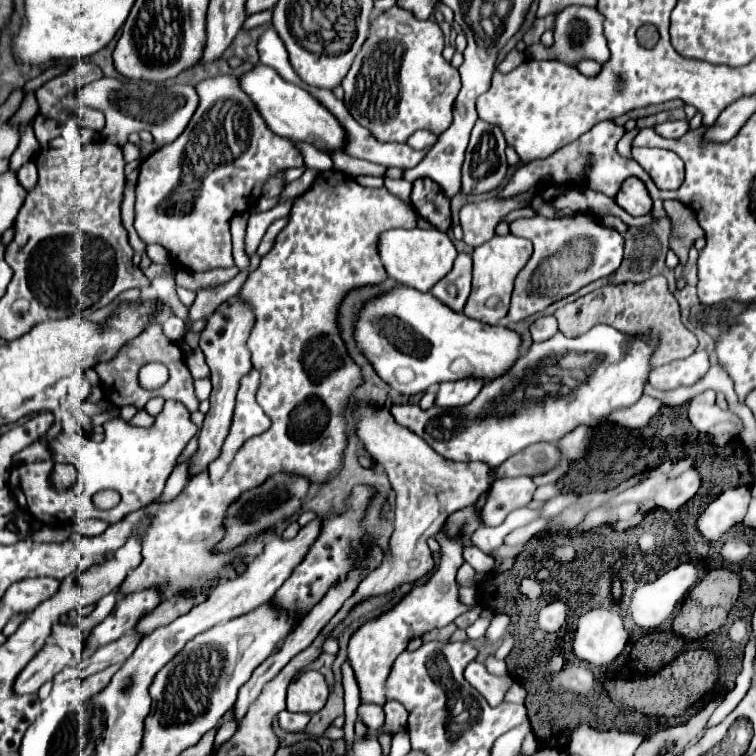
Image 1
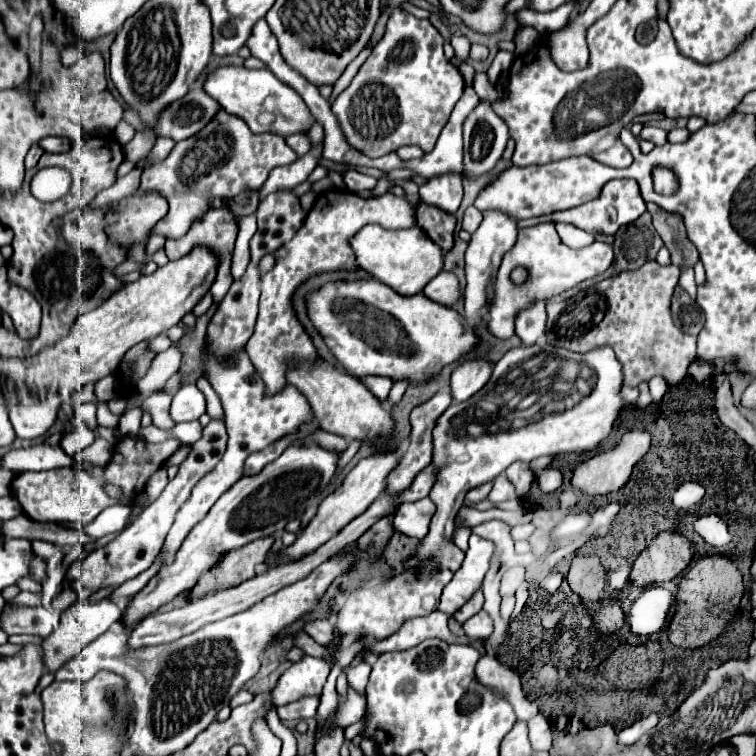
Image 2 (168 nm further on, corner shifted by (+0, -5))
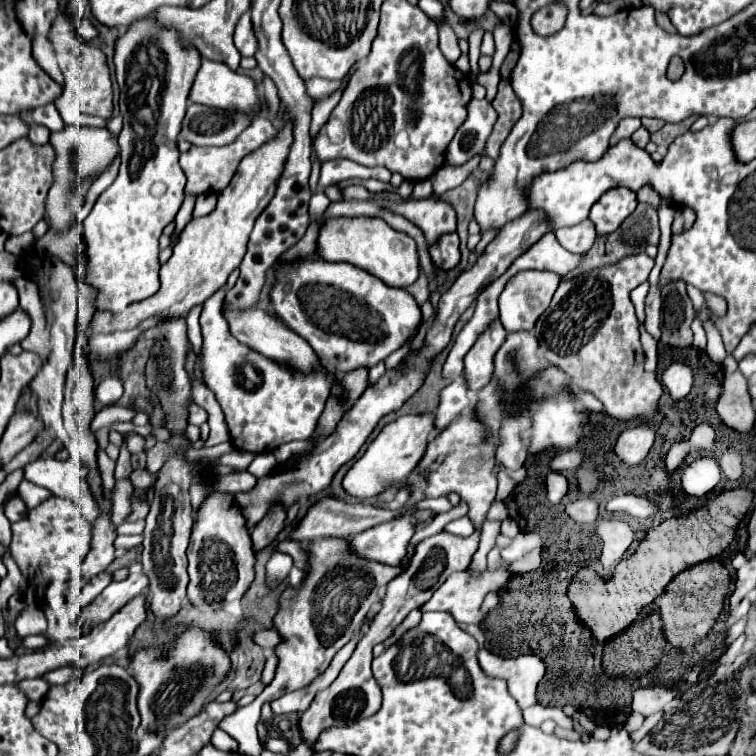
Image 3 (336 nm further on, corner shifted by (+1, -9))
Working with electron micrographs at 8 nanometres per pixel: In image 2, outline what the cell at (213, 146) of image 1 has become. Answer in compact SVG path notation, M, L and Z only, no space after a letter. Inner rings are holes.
M220 109L198 135L176 143L164 161L150 165L142 173L138 193L160 193L170 205L170 211L152 227L150 235L180 239L196 219L212 209L212 199L232 199L244 191L256 191L268 179L272 167L290 165L296 157L296 151L280 135L254 135L244 119Z

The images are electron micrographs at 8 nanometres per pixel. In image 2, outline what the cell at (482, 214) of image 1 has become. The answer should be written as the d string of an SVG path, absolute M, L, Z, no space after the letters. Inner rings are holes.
M472 205L464 211L464 219L462 219L462 229L466 229L468 233L474 233L482 223L482 213Z

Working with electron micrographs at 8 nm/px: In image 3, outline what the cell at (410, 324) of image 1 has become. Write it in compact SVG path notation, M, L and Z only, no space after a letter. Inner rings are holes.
M297 259L277 261L273 269L275 285L269 291L273 311L287 327L307 339L327 371L345 373L355 367L373 367L417 333L421 309L413 295L387 287L379 277L351 263Z

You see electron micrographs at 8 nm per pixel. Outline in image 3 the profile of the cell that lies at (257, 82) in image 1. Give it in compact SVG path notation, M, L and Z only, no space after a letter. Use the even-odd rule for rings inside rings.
M201 59L201 67L189 91L189 101L251 113L257 101L261 101L261 95L253 79L231 71L225 63Z

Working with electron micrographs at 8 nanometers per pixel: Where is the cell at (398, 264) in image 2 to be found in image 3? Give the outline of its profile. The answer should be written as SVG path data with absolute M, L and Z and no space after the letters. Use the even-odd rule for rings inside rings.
M331 217L325 219L319 227L317 235L317 255L325 261L345 261L355 267L361 267L369 271L371 275L385 281L389 287L407 287L411 285L419 275L419 255L417 245L407 233L399 233L393 227L389 227L383 219L377 217Z

